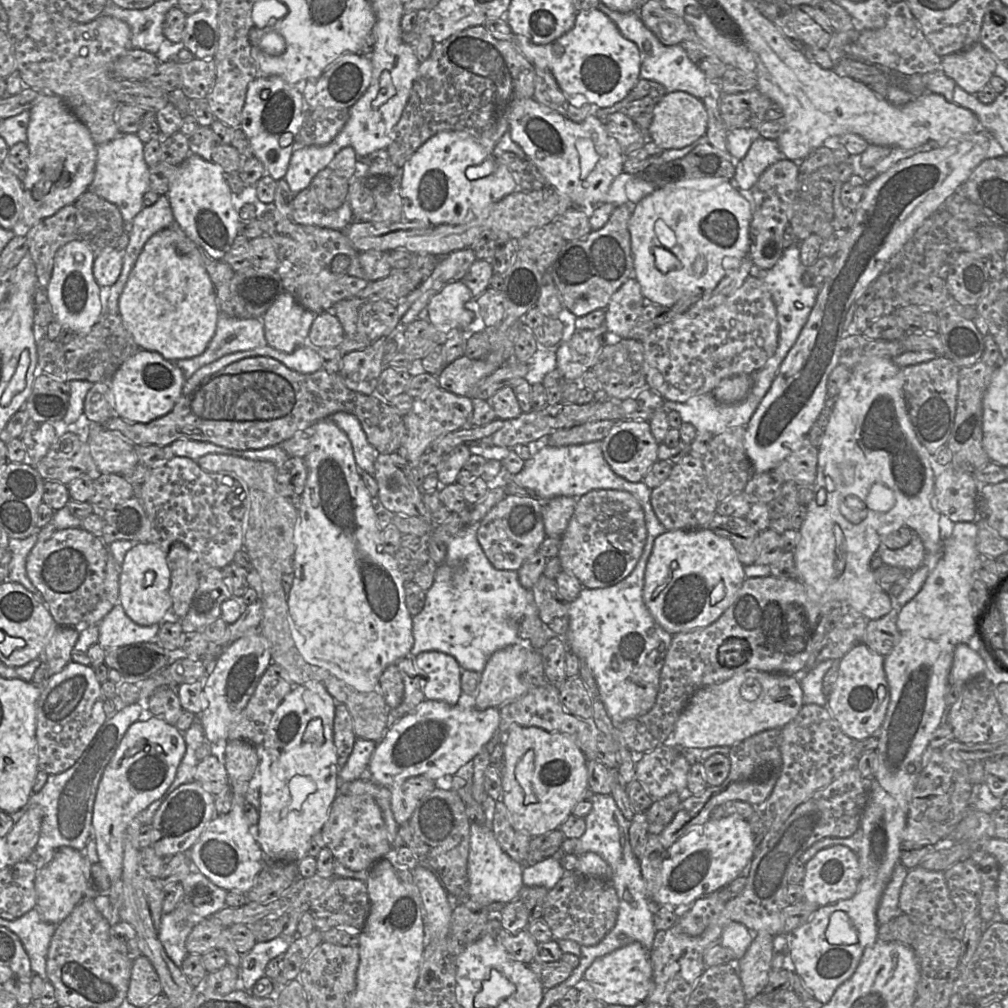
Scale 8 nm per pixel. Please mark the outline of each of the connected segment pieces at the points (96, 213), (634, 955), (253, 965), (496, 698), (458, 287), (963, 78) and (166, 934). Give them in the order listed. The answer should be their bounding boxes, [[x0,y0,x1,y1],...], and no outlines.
[[75,190,124,255],[583,942,652,1007],[239,936,290,992],[475,643,546,708],[426,280,475,335],[941,42,997,95],[159,902,199,968]]

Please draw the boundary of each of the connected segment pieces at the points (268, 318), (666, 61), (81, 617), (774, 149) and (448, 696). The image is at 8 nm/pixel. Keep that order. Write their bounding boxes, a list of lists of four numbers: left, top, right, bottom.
[[262,291,315,353],[597,2,707,100],[26,527,108,629],[735,135,782,191],[413,651,461,704]]

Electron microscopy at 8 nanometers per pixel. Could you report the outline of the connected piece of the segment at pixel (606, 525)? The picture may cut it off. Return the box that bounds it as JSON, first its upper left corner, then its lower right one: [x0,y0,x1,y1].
[557,490,646,588]

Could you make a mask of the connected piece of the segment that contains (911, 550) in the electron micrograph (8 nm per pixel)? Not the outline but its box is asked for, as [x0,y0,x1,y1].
[877,531,925,573]

